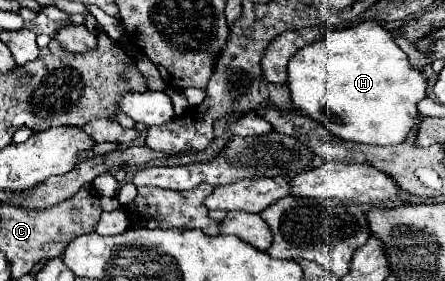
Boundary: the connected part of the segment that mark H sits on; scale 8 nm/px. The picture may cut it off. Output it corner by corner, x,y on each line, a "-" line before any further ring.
364,21
348,29
332,31
324,39
302,47
288,63
288,85
294,105
304,109
310,119
322,123
332,135
354,143
398,145
418,125
416,105
426,97
428,77
410,65
408,55
396,45
390,31
376,21

